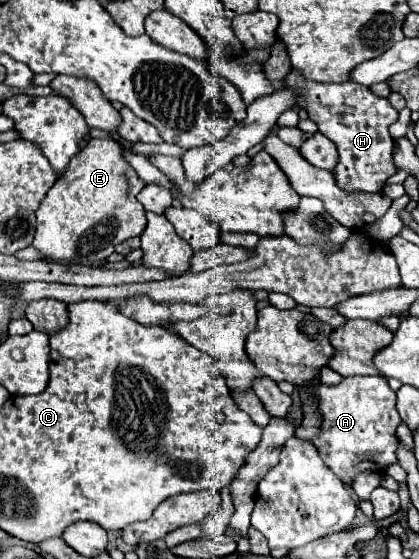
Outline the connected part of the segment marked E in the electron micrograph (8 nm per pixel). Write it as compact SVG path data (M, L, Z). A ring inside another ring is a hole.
M91 138L87 148L83 148L71 164L63 178L59 178L47 192L45 200L37 210L37 232L33 246L41 252L43 262L67 264L67 262L103 262L113 254L115 246L127 238L141 236L145 230L145 208L137 200L139 190L145 184L139 180L137 172L121 156L121 144L111 138Z

